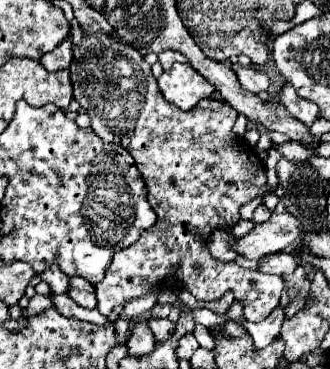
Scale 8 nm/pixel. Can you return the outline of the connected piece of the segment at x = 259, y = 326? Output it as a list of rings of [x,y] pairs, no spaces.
[[[277,307],[277,309],[275,309],[265,321],[261,321],[261,323],[249,323],[249,321],[243,323],[243,327],[247,329],[247,333],[249,333],[251,339],[253,339],[255,349],[263,349],[263,347],[267,347],[267,345],[279,335],[283,319],[285,319],[283,309]]]

